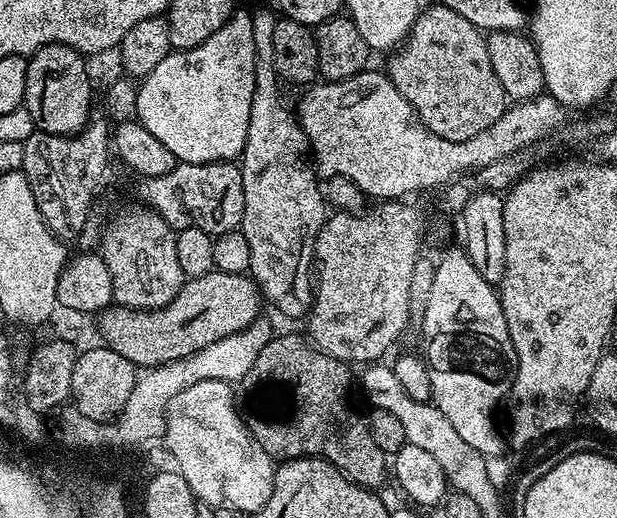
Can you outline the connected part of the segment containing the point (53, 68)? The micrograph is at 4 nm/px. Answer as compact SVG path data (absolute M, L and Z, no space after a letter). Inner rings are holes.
M45 45L35 53L30 54L26 66L28 67L28 83L26 84L25 109L31 113L35 126L43 133L73 137L81 133L86 127L86 122L92 116L90 110L90 73L86 70L87 58L77 49L67 45Z

